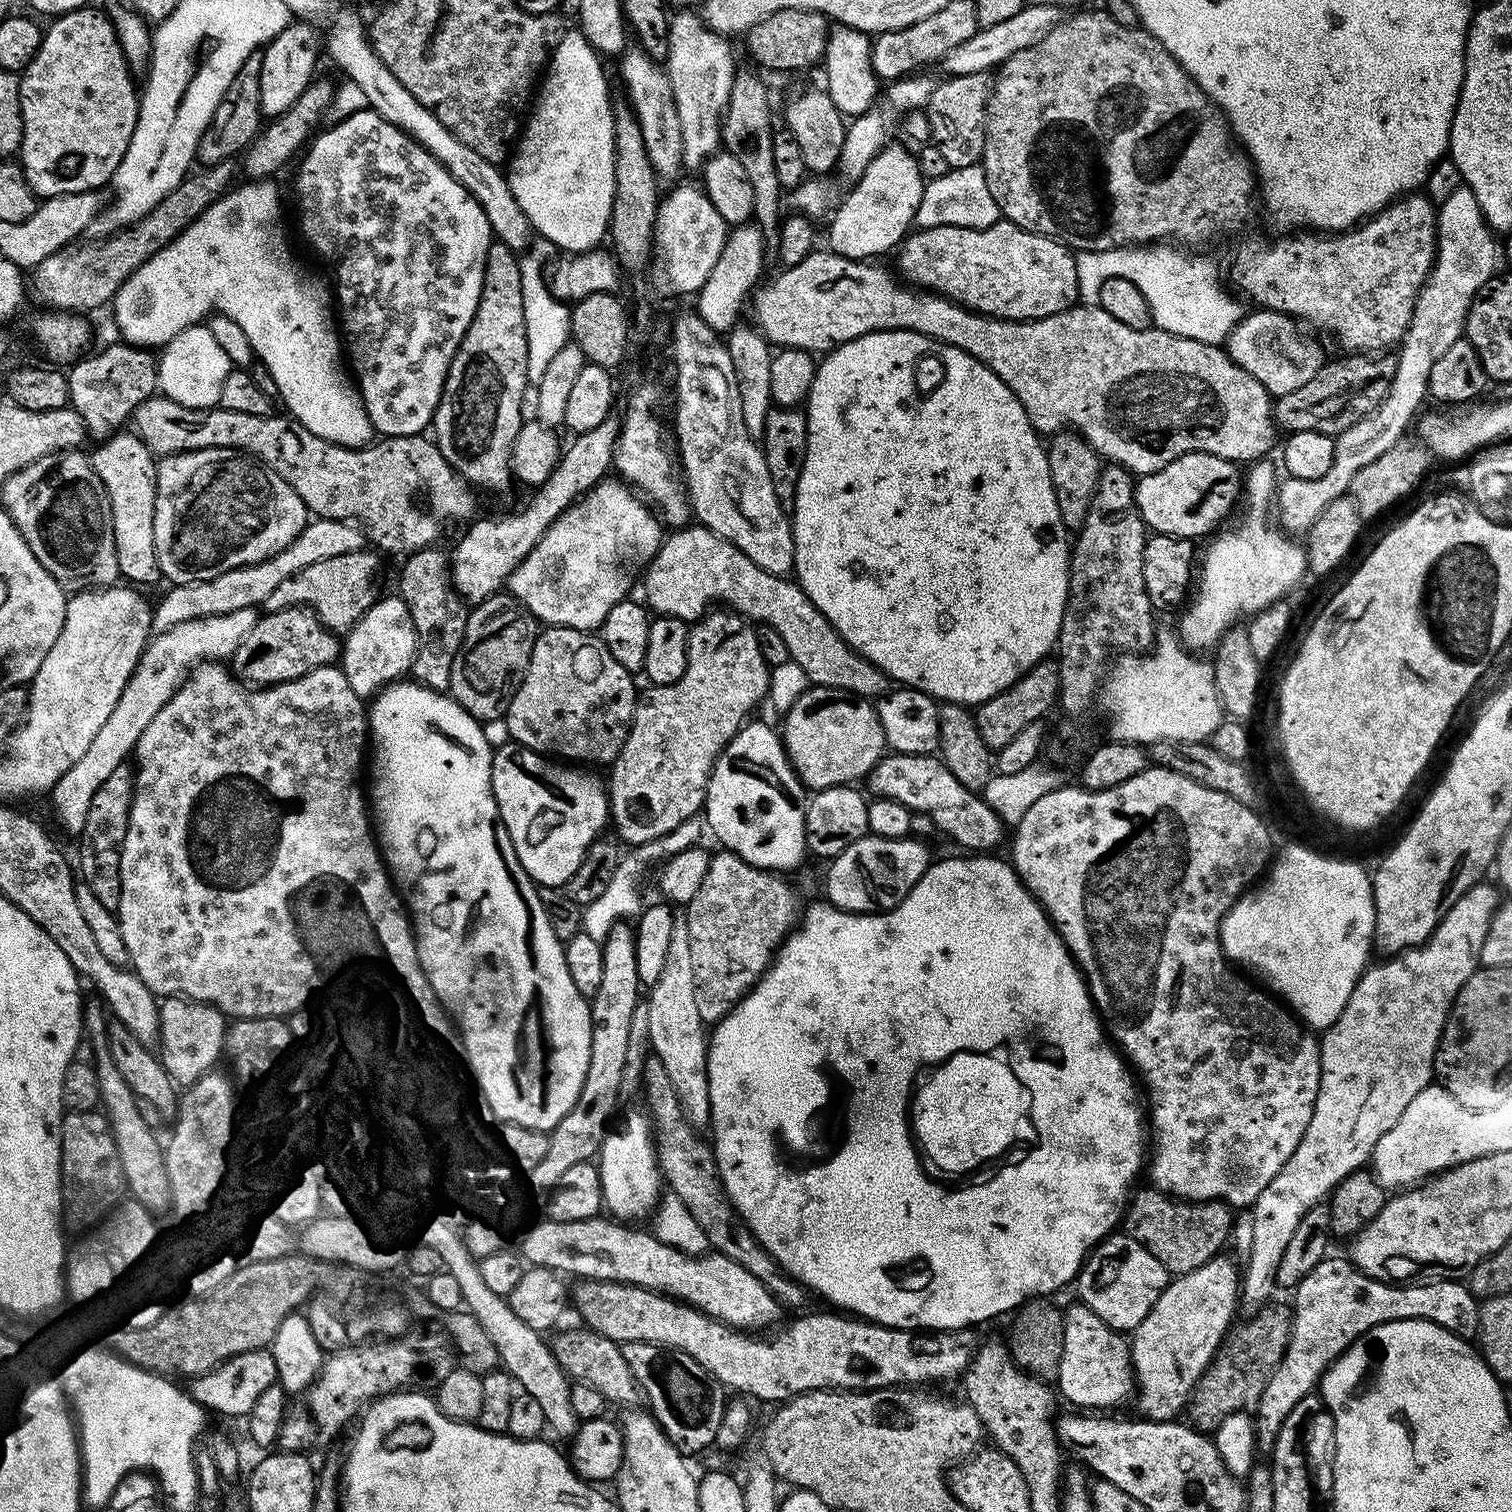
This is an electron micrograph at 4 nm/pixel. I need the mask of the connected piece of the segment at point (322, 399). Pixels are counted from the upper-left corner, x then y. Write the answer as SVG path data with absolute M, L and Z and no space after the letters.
M265 178L255 182L244 182L241 188L233 187L227 191L220 199L214 201L180 236L176 236L164 248L158 250L148 260L142 262L140 266L117 290L110 308L116 311L116 324L120 327L120 332L125 341L129 344L143 346L149 350L157 346L163 346L172 341L182 330L199 325L207 321L208 317L217 312L226 318L234 318L242 330L246 330L246 338L250 338L250 346L253 353L258 357L259 363L265 364L274 374L274 382L278 382L280 391L279 399L284 400L287 411L293 420L298 421L306 430L318 434L318 438L329 440L331 444L340 444L343 448L362 448L373 439L374 429L370 418L366 414L364 399L360 396L360 389L354 383L349 369L346 367L345 357L342 355L342 336L338 331L337 321L334 319L334 292L328 288L316 276L311 276L302 265L296 261L296 256L292 253L292 248L288 245L288 236L284 233L284 212L280 209L280 188L271 179Z

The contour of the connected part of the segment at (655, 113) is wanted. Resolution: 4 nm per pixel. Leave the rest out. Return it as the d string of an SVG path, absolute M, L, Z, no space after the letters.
M639 46L629 47L619 57L620 76L624 79L624 88L628 91L627 103L632 106L632 113L638 118L638 126L642 130L642 142L646 142L646 154L650 154L650 162L654 166L657 177L661 181L675 181L676 175L682 172L684 162L684 143L682 142L682 126L678 126L678 114L674 106L674 98L670 90L667 71L660 68L655 59Z

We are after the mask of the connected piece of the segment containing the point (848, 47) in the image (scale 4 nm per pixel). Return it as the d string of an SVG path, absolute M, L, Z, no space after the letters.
M833 23L828 30L826 50L824 51L824 59L822 61L822 69L826 76L825 89L834 106L848 118L855 118L869 110L875 105L874 100L876 94L879 95L880 86L879 79L872 66L872 46L871 37L857 28L848 27L845 24Z

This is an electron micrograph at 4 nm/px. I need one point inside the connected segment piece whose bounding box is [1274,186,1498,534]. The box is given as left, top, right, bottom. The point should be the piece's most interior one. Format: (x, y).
(1465, 244)

